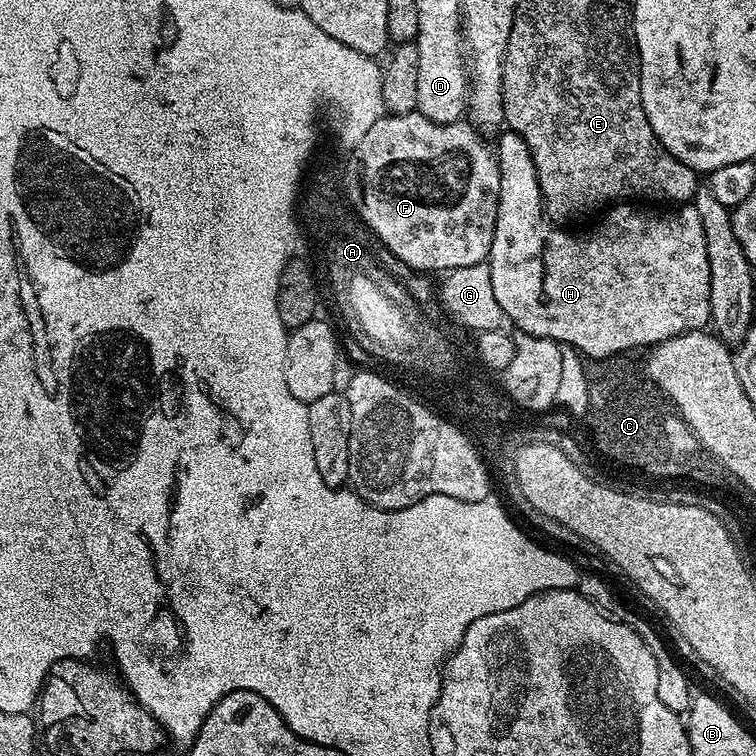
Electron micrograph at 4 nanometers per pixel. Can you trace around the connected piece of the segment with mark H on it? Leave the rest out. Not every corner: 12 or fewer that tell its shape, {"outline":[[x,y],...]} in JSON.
{"outline":[[514,131],[487,258],[519,331],[589,361],[711,321],[695,203],[549,220]]}

